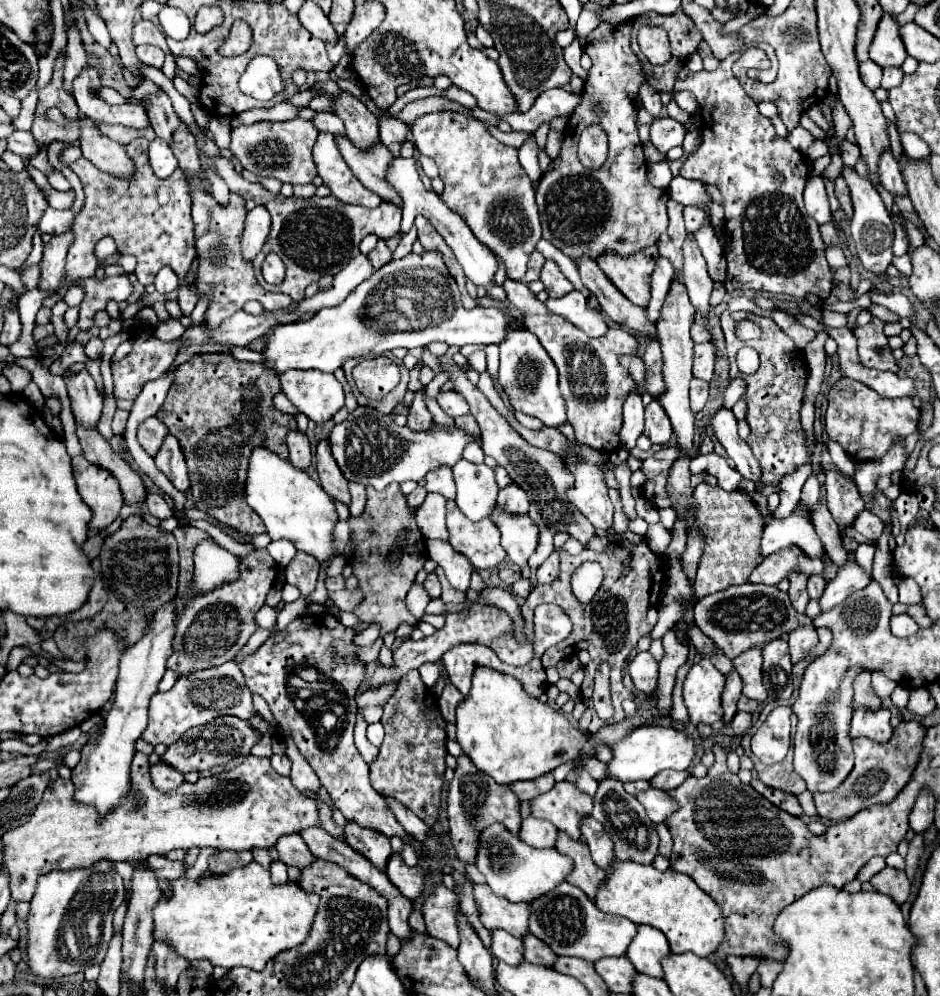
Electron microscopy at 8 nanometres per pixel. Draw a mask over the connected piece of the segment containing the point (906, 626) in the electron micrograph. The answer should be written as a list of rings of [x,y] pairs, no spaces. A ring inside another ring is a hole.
[[[892,614],[892,618],[890,618],[890,630],[898,638],[908,638],[916,634],[920,628],[908,614],[902,614],[902,616]]]

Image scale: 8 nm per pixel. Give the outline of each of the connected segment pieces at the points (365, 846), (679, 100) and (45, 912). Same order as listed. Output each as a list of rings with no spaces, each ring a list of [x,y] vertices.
[[[348,822],[344,826],[344,832],[346,832],[346,842],[352,846],[352,850],[364,854],[364,858],[368,858],[372,866],[384,872],[384,862],[388,862],[388,854],[392,854],[390,840],[376,830],[360,828],[354,822]]]
[[[686,90],[674,92],[674,94],[672,94],[672,100],[674,100],[682,110],[686,110],[688,114],[696,114],[696,112],[698,112],[698,102],[696,102],[696,98],[692,98],[692,94],[686,92]]]
[[[100,858],[100,862],[90,868],[52,870],[40,876],[28,916],[26,954],[30,970],[40,978],[58,978],[102,964],[114,934],[112,916],[122,900],[124,884],[114,870],[114,862],[108,858]]]

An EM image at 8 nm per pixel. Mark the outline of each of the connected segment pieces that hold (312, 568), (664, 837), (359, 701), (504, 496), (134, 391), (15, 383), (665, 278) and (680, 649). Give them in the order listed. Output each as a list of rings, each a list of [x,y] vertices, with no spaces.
[[[298,552],[296,558],[286,566],[286,582],[296,586],[302,596],[310,596],[316,588],[320,566],[316,564],[316,558],[310,558],[304,552]]]
[[[658,822],[656,830],[658,830],[658,836],[660,836],[660,854],[668,858],[670,852],[672,852],[672,836],[670,836],[670,832],[668,832],[664,822]]]
[[[390,684],[390,686],[382,688],[382,690],[362,692],[362,694],[356,696],[356,706],[358,706],[358,710],[364,710],[364,708],[368,708],[368,706],[376,706],[376,704],[384,706],[394,690],[396,690],[396,684]]]
[[[510,484],[508,488],[500,490],[498,506],[504,510],[504,514],[528,514],[528,496],[516,484]]]
[[[136,328],[132,352],[126,358],[122,358],[120,362],[112,364],[114,398],[134,400],[142,392],[142,386],[146,382],[160,378],[170,368],[170,364],[176,358],[176,352],[178,352],[178,342],[162,342],[152,334],[152,328]]]
[[[8,364],[8,366],[4,368],[4,376],[6,376],[8,382],[12,384],[12,392],[14,392],[14,394],[22,394],[24,388],[26,388],[26,386],[30,384],[30,380],[32,380],[30,372],[28,372],[26,368],[18,366],[18,364]]]
[[[658,258],[658,264],[656,264],[654,274],[652,274],[652,300],[646,308],[646,314],[648,314],[650,322],[658,320],[660,308],[664,304],[664,298],[666,298],[668,290],[670,290],[672,278],[674,278],[672,262],[668,262],[668,258]]]
[[[670,628],[664,636],[664,658],[660,662],[660,678],[658,678],[658,706],[666,712],[672,706],[672,688],[676,680],[678,668],[688,660],[688,648],[678,642],[676,628]]]

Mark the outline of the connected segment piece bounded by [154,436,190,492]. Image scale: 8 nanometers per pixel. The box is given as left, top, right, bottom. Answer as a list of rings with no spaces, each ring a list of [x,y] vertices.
[[[168,436],[164,440],[164,444],[154,460],[156,460],[156,468],[162,474],[166,474],[166,478],[174,484],[176,490],[180,490],[180,492],[188,490],[190,480],[188,480],[188,472],[186,472],[186,462],[184,462],[182,450],[180,450],[180,444],[174,436]]]

